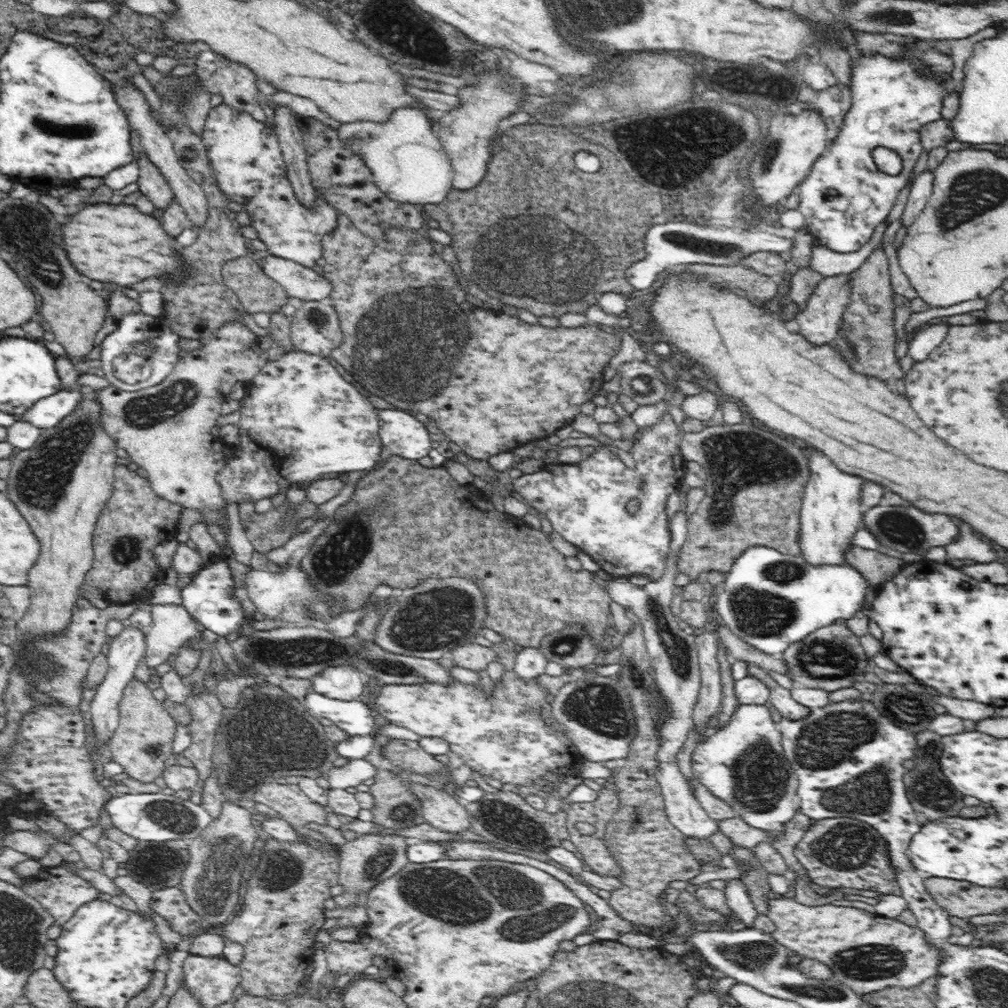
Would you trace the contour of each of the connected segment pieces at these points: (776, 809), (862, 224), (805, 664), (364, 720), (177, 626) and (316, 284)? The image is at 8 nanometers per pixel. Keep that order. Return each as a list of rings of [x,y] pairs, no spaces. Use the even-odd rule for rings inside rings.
[[[741,704],[722,728],[712,730],[697,744],[691,755],[691,770],[702,786],[718,799],[728,803],[730,808],[736,811],[736,815],[742,816],[750,827],[766,831],[770,840],[784,832],[785,824],[798,810],[799,780],[784,756],[782,737],[782,733],[777,729],[777,722],[774,722],[766,706]]]
[[[906,46],[908,52],[904,58],[886,58],[886,56],[864,56],[858,55],[860,62],[852,66],[852,77],[849,90],[851,92],[852,104],[848,112],[844,115],[843,123],[839,128],[837,136],[834,137],[831,145],[820,155],[813,166],[810,167],[809,174],[797,186],[796,192],[800,197],[799,212],[804,215],[805,228],[815,238],[816,244],[829,248],[838,253],[854,252],[862,248],[868,239],[872,236],[874,228],[886,220],[898,200],[898,193],[906,186],[910,173],[920,154],[924,151],[920,143],[920,133],[918,130],[929,122],[942,119],[942,104],[946,96],[946,85],[936,79],[937,75],[951,75],[954,66],[951,56],[941,54],[934,48],[926,50],[916,50]],[[912,66],[926,66],[930,70],[928,76],[924,74],[914,74]],[[877,146],[888,147],[896,150],[902,158],[902,170],[896,176],[882,173],[875,166],[872,150]],[[838,192],[850,201],[845,212],[834,211],[832,200],[829,202],[830,194]]]
[[[837,620],[834,624],[812,632],[801,642],[790,644],[780,657],[786,661],[788,676],[795,686],[834,692],[853,687],[854,682],[862,682],[864,673],[872,670],[866,661],[866,653],[858,638],[847,627],[845,620]]]
[[[309,691],[303,704],[315,717],[332,720],[345,737],[366,736],[374,731],[374,710],[361,700],[334,700]]]
[[[181,604],[151,605],[152,621],[145,632],[144,662],[153,671],[176,653],[180,644],[198,636],[198,621]]]
[[[272,254],[258,260],[258,263],[272,280],[286,290],[293,302],[324,300],[334,290],[319,268],[310,268]]]

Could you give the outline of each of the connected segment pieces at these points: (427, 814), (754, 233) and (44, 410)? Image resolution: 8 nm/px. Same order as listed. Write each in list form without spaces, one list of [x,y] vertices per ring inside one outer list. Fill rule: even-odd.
[[[410,781],[409,787],[420,801],[420,813],[426,823],[450,833],[472,828],[464,802],[459,803],[444,789],[436,789],[424,782]]]
[[[669,220],[664,224],[655,224],[647,230],[641,242],[646,257],[626,269],[627,282],[639,291],[649,289],[656,280],[656,275],[668,267],[677,268],[683,264],[738,265],[753,252],[766,250],[778,253],[794,248],[793,239],[758,231],[756,228],[720,230],[714,225],[690,223],[690,220]]]
[[[62,389],[38,400],[30,410],[26,410],[22,416],[15,419],[17,422],[28,422],[40,430],[52,428],[58,426],[66,416],[76,412],[80,401],[86,397],[79,390]]]

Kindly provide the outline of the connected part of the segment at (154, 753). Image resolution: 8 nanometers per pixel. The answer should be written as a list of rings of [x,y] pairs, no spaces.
[[[136,677],[128,682],[128,686],[124,688],[123,695],[118,703],[118,726],[109,738],[108,744],[110,752],[113,754],[111,760],[121,764],[124,772],[126,772],[129,777],[140,782],[154,782],[154,779],[163,773],[163,770],[166,768],[164,767],[164,762],[173,754],[172,745],[174,734],[176,734],[177,722],[174,721],[174,718],[170,717],[163,702],[158,701],[152,695],[152,692],[144,682],[140,682]]]

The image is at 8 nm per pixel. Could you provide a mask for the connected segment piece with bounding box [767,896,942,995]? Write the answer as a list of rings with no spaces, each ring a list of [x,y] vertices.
[[[794,899],[769,900],[770,921],[776,925],[771,936],[778,945],[797,955],[816,960],[830,968],[833,977],[863,995],[888,986],[910,988],[938,974],[942,953],[926,941],[922,929],[906,926],[896,919],[846,906],[804,906]]]

